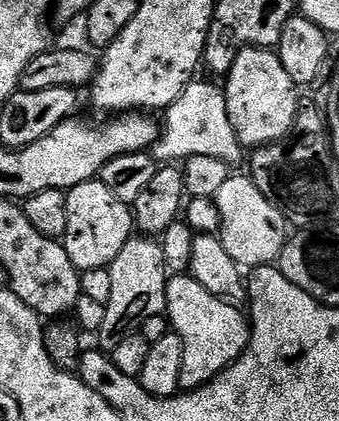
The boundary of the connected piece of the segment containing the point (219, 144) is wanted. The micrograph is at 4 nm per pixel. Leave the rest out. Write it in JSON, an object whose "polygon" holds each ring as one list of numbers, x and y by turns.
{"polygon":[[192,80,184,92,165,111,164,129,152,147,152,154,159,163,170,164,179,158,185,160,197,154,216,156,216,160,235,164,244,158,244,147,239,144,236,128,228,116,226,91,221,85,213,86,210,82]]}

